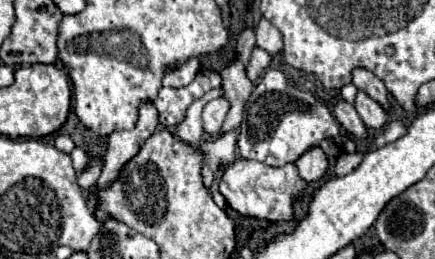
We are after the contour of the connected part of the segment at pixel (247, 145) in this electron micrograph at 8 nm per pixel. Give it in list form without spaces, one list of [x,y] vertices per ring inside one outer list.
[[[268,69],[246,101],[238,137],[238,155],[242,159],[254,159],[272,167],[282,167],[296,161],[322,139],[332,139],[338,133],[340,123],[324,103],[312,97],[310,91],[300,91],[286,83],[282,71]]]

